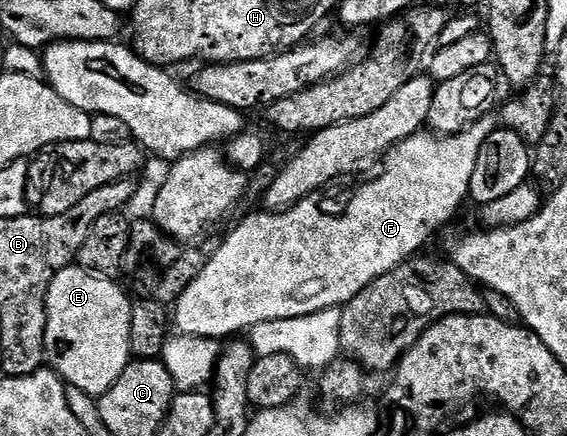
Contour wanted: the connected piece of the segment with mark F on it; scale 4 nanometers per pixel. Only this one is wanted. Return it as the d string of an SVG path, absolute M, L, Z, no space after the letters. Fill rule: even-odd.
M484 117L477 120L472 127L467 128L466 131L459 131L456 135L444 135L440 137L435 133L420 133L418 135L410 135L405 141L401 141L398 147L391 148L390 151L386 152L385 160L387 159L387 168L384 169L383 172L380 173L379 176L376 177L372 183L367 183L363 188L360 189L359 192L356 193L355 196L351 199L351 204L348 205L347 208L344 209L343 215L319 215L319 203L318 198L312 197L309 199L303 199L299 203L294 203L293 206L287 208L285 211L269 211L266 209L260 209L256 215L247 215L243 220L240 221L239 224L236 225L235 228L232 229L231 232L228 233L227 236L223 239L223 244L220 245L219 248L216 249L215 252L210 252L207 263L201 268L199 271L199 276L190 283L189 286L185 289L185 293L181 293L181 297L177 300L173 307L173 327L179 335L196 335L197 337L201 337L202 339L218 339L220 341L226 340L228 337L235 337L238 331L243 331L243 333L250 332L251 328L256 327L259 323L264 323L265 321L277 321L278 319L292 319L293 317L305 317L306 315L312 315L313 313L317 313L318 311L323 311L327 307L337 307L342 308L348 301L350 301L353 297L357 297L357 293L361 293L361 289L365 289L365 285L369 285L376 279L377 277L381 277L385 273L389 273L393 269L397 269L403 263L407 262L408 259L418 256L420 254L419 251L423 246L426 245L427 242L430 241L431 238L435 235L435 230L438 229L442 223L447 223L451 218L455 215L455 210L458 209L459 206L463 203L463 198L466 200L471 193L471 178L473 177L473 169L477 165L477 157L479 156L479 150L482 149L484 141L490 137L493 124L489 121L490 118Z

